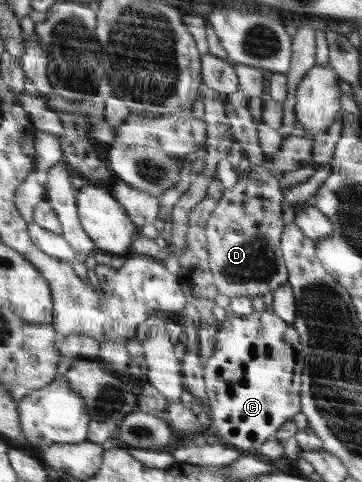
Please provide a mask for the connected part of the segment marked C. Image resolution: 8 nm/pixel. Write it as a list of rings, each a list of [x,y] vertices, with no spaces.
[[[254,310],[251,314],[245,316],[231,314],[228,320],[219,323],[219,329],[213,339],[214,344],[217,342],[214,347],[215,352],[211,353],[209,360],[205,361],[205,368],[203,368],[206,398],[208,399],[206,409],[209,411],[212,425],[217,429],[220,443],[224,446],[231,446],[245,452],[247,450],[259,450],[267,439],[275,438],[279,428],[290,422],[299,412],[299,384],[301,384],[301,370],[303,370],[303,346],[301,346],[298,332],[290,321],[283,320],[275,311],[258,312]]]

